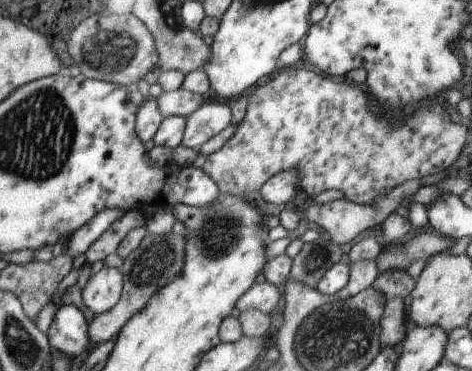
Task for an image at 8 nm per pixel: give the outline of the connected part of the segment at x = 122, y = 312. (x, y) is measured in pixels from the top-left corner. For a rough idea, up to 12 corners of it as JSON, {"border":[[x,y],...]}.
{"border":[[147,234],[124,259],[117,305],[95,314],[89,341],[117,337],[179,276],[184,235]]}

